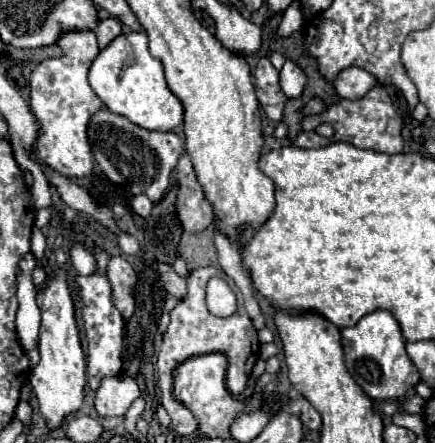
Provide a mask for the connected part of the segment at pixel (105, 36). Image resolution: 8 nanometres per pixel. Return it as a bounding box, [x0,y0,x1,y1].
[95,17,121,49]

